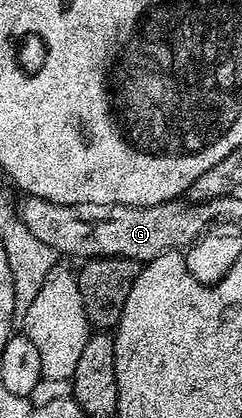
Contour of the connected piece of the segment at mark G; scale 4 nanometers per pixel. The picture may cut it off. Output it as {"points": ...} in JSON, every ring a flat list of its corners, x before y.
{"points":[[182,198,171,199,168,203,158,203,148,207,134,207,133,205,93,205,92,203,50,203,44,199,22,200,17,210,22,218,25,229,37,237,37,241,45,241,60,256,76,255,79,261,89,259,134,259,146,261,156,259,167,251,186,249,210,228,210,223,215,219,214,202,191,203,188,205]]}

